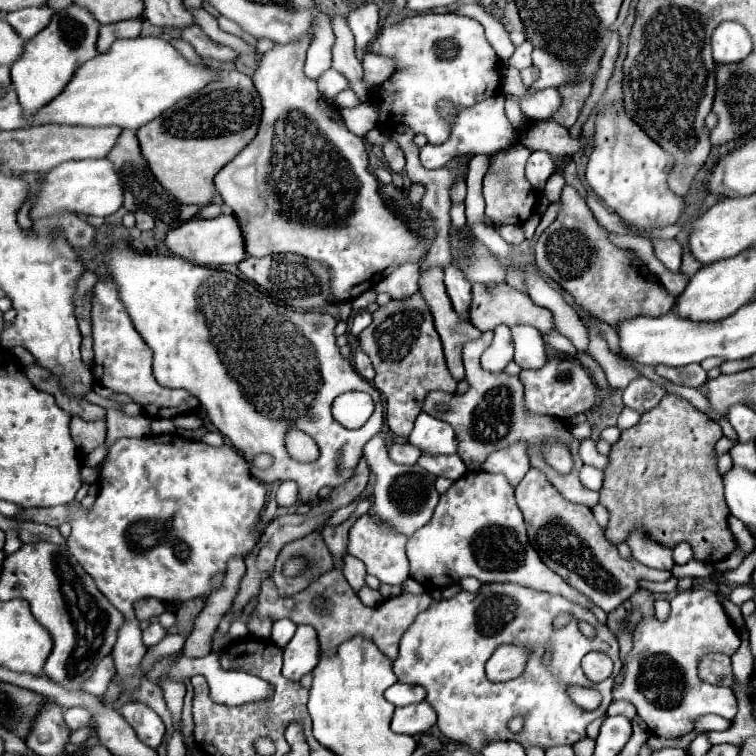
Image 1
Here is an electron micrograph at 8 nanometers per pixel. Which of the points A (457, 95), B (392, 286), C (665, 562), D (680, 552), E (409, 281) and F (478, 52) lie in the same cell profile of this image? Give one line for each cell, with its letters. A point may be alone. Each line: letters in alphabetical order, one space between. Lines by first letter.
A F
B E
C
D

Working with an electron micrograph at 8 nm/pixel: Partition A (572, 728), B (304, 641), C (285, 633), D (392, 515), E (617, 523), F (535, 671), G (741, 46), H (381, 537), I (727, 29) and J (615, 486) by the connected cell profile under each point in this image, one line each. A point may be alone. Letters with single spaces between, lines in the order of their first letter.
A F
B
C
D
E J
G I
H

